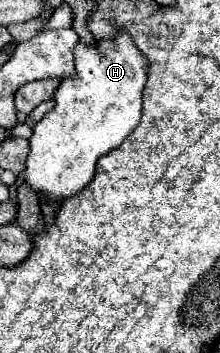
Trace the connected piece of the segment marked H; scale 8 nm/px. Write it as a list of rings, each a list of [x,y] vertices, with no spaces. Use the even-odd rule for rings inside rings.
[[[117,32],[113,40],[95,40],[89,46],[79,42],[75,46],[75,70],[77,76],[63,80],[55,90],[55,108],[33,126],[33,136],[29,138],[31,152],[25,160],[25,170],[21,174],[23,182],[39,198],[45,198],[49,202],[61,202],[83,190],[93,180],[97,160],[117,148],[129,136],[129,132],[137,128],[141,120],[141,94],[147,80],[147,60],[135,48],[127,32]]]

